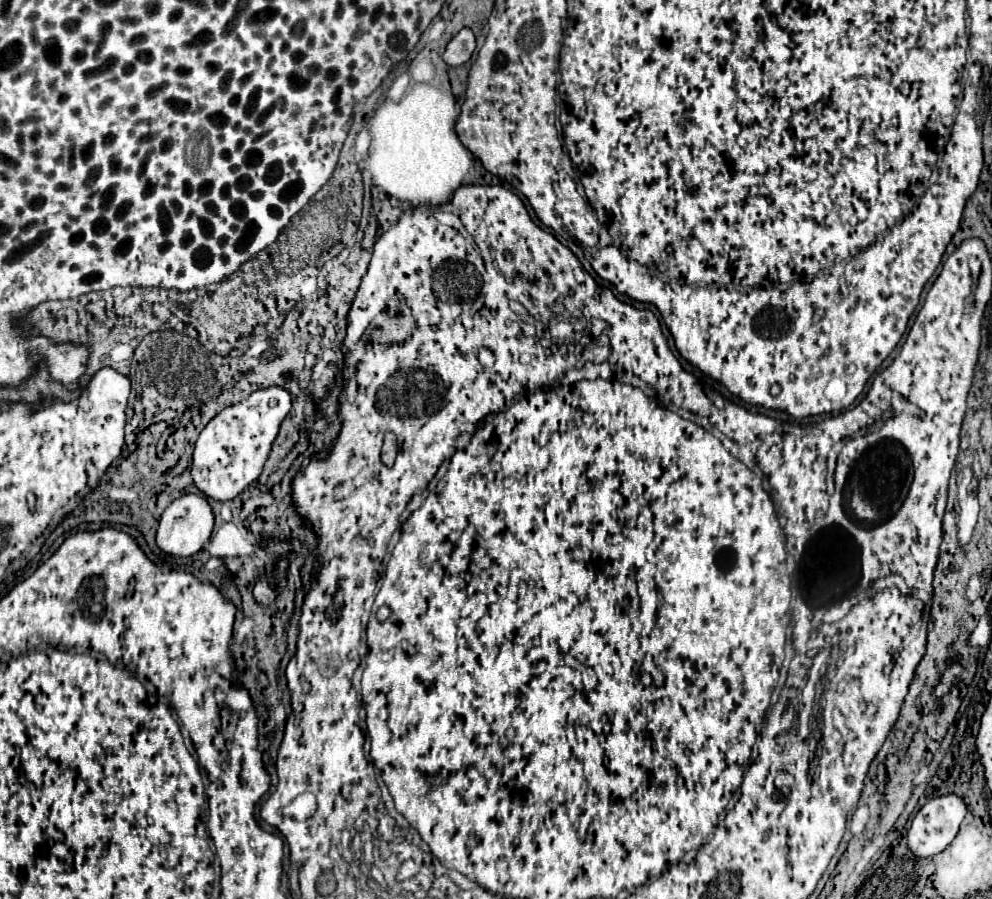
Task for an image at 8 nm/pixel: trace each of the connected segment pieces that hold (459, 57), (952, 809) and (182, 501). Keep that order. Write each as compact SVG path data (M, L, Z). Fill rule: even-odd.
M463 28L459 34L455 34L451 38L451 42L447 44L447 50L443 54L443 60L449 64L449 66L463 66L471 54L475 52L475 36L469 28Z
M955 794L929 800L913 818L907 832L907 848L917 858L933 858L943 852L959 832L965 804Z
M185 494L165 508L157 528L157 546L169 556L187 558L205 548L205 544L211 538L211 532L213 532L213 512L209 502L203 496Z

